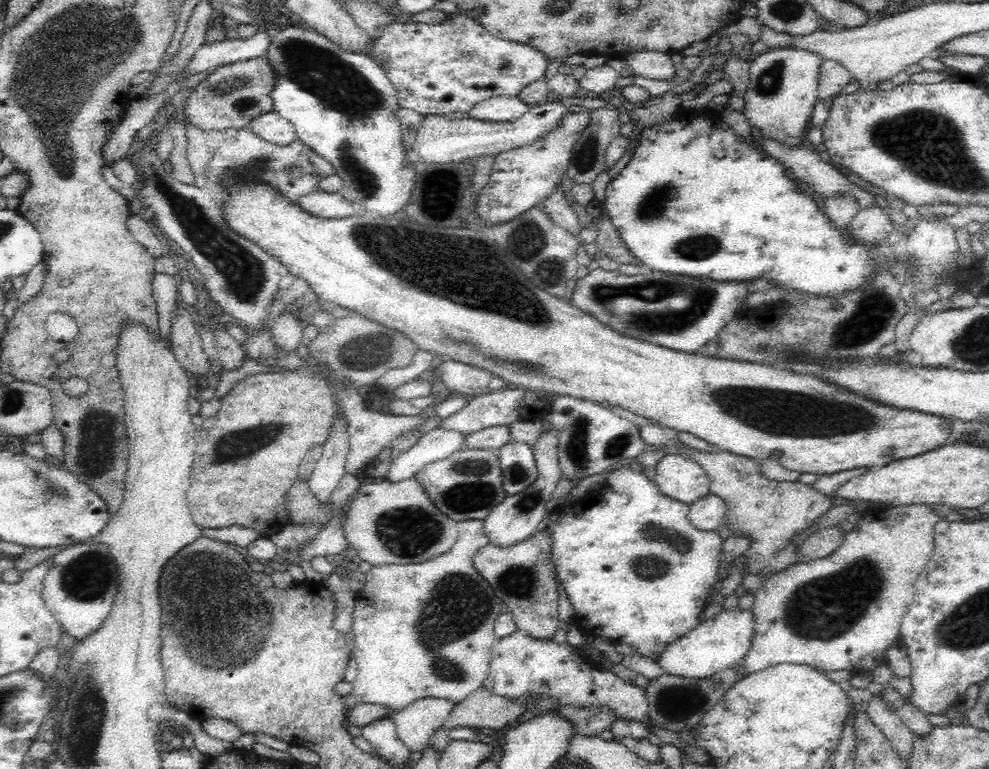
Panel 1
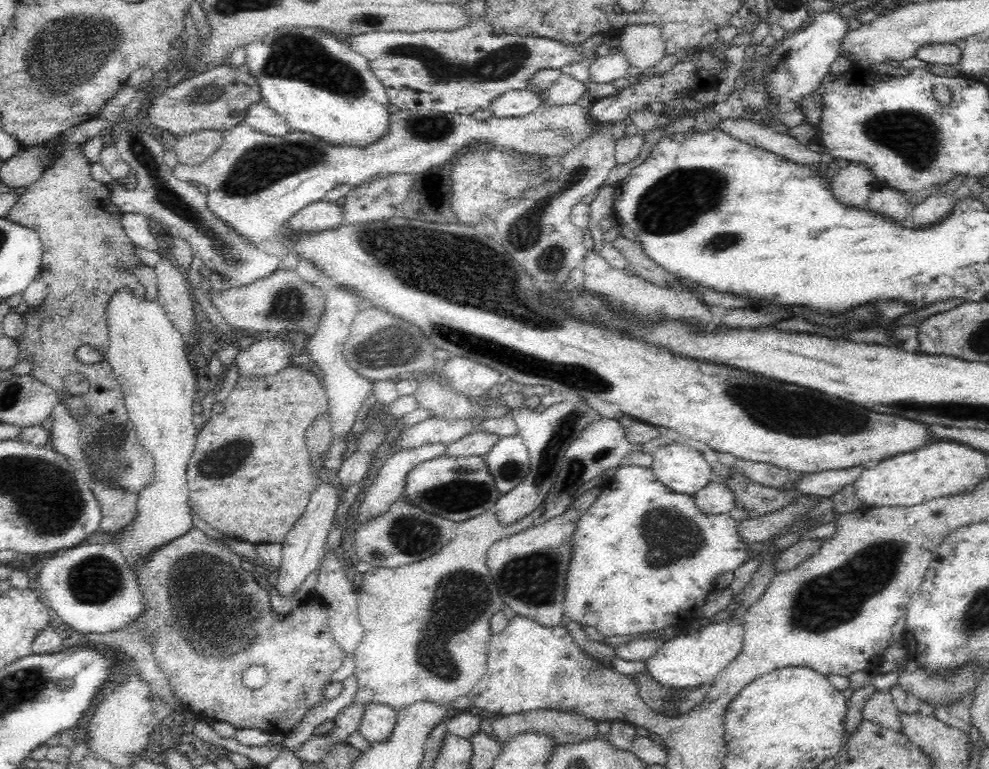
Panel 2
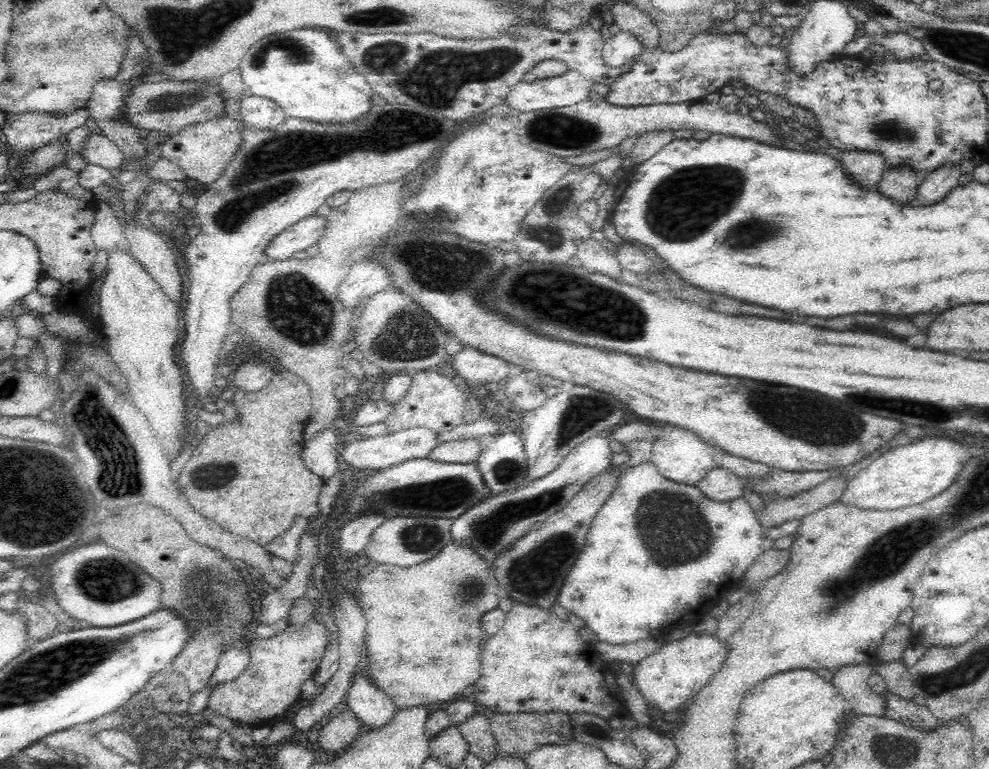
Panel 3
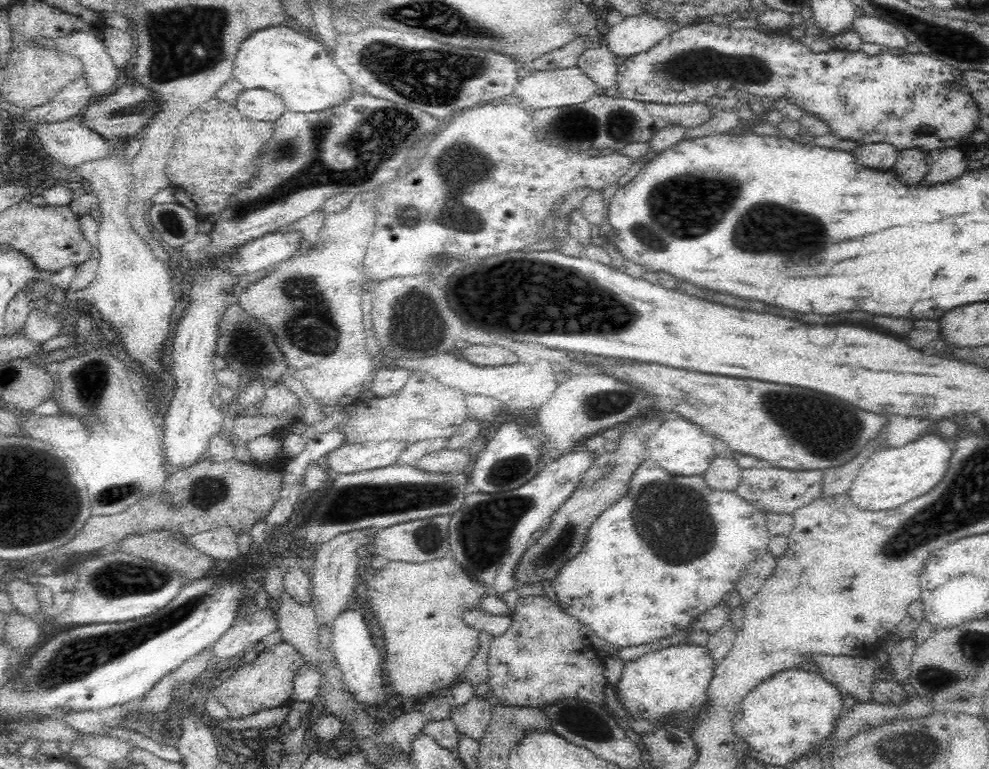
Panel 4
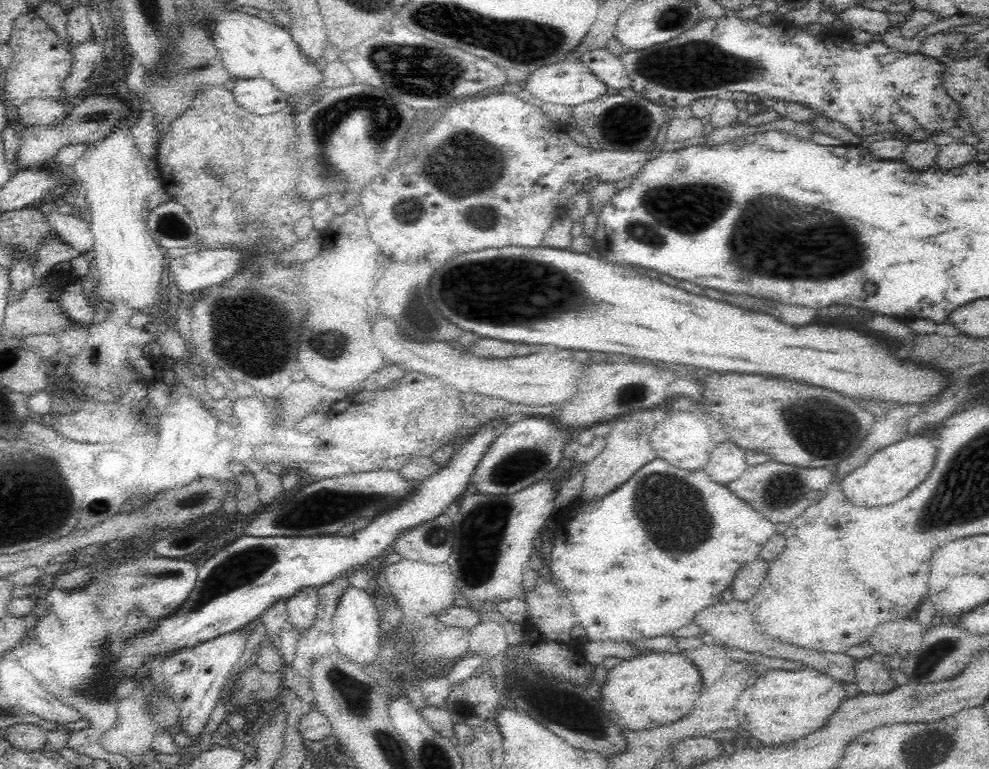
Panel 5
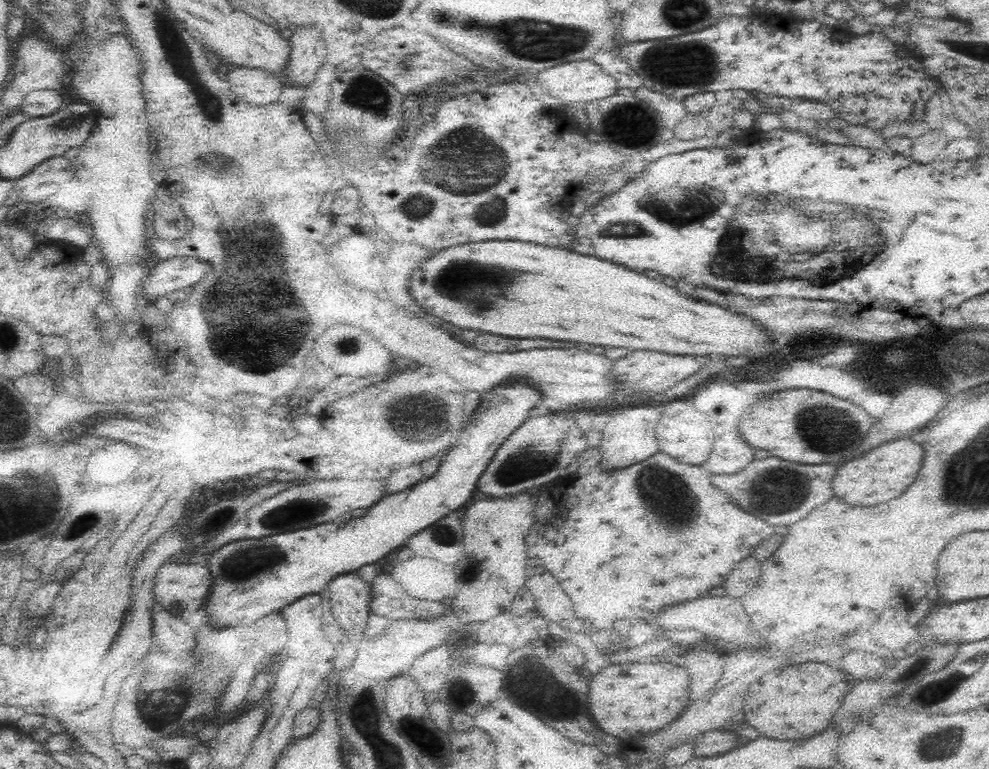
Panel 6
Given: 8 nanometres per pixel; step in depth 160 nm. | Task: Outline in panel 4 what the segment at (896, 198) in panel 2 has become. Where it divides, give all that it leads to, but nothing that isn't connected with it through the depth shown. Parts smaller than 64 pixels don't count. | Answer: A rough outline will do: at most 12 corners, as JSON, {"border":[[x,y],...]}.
{"border":[[902,149],[892,171],[906,184],[922,182],[928,152]]}

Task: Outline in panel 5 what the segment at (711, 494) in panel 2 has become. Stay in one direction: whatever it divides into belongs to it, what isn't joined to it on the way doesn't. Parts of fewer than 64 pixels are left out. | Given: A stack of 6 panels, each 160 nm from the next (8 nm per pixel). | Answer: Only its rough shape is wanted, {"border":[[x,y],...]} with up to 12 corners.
{"border":[[718,442],[703,469],[721,485],[749,467],[746,450]]}

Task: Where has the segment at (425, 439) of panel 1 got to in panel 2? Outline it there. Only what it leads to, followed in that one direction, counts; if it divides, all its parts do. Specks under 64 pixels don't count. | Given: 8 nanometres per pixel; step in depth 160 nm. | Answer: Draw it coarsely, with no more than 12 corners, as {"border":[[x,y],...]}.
{"border":[[446,445],[391,455],[358,508],[358,525],[384,516],[402,497],[414,464],[444,455]]}

